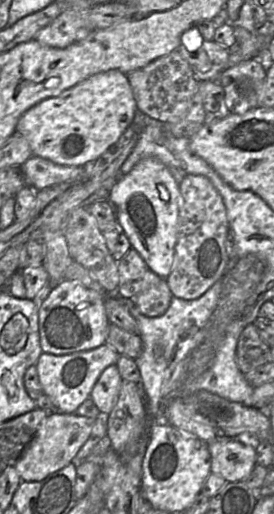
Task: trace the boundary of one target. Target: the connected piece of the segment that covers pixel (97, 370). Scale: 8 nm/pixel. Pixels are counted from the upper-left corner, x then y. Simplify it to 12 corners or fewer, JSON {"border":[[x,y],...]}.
{"border":[[107,344],[40,355],[35,366],[55,409],[73,414],[120,355]]}

